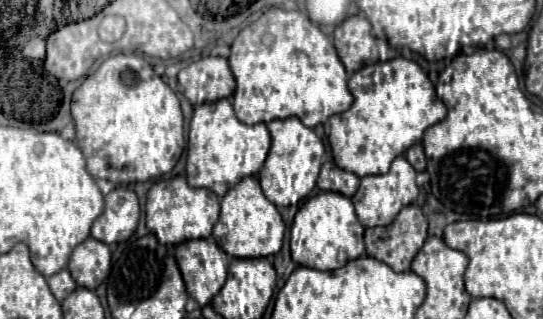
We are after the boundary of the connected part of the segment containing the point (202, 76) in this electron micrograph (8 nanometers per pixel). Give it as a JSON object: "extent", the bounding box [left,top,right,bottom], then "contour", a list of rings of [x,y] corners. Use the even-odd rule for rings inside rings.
{"extent":[179,57,235,105],"contour":[[[203,57],[179,71],[179,85],[191,105],[231,97],[235,91],[235,77],[225,57]]]}

